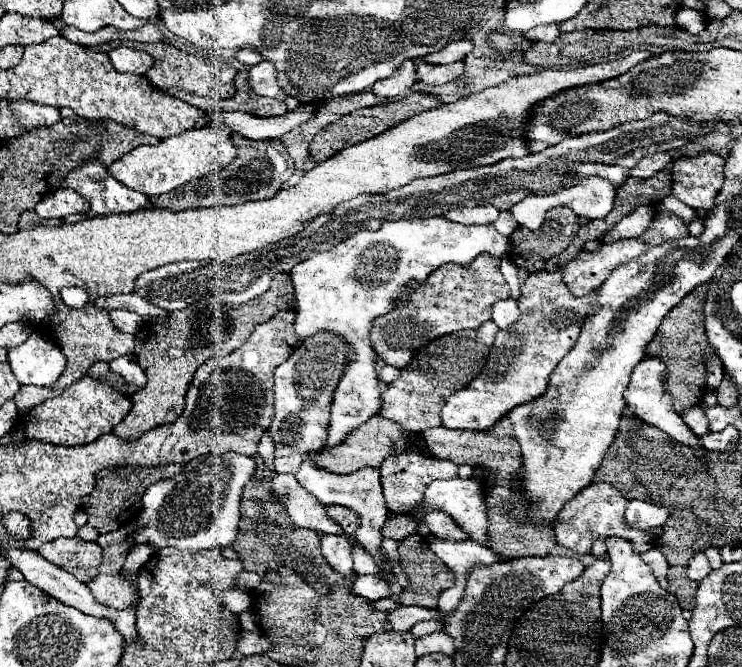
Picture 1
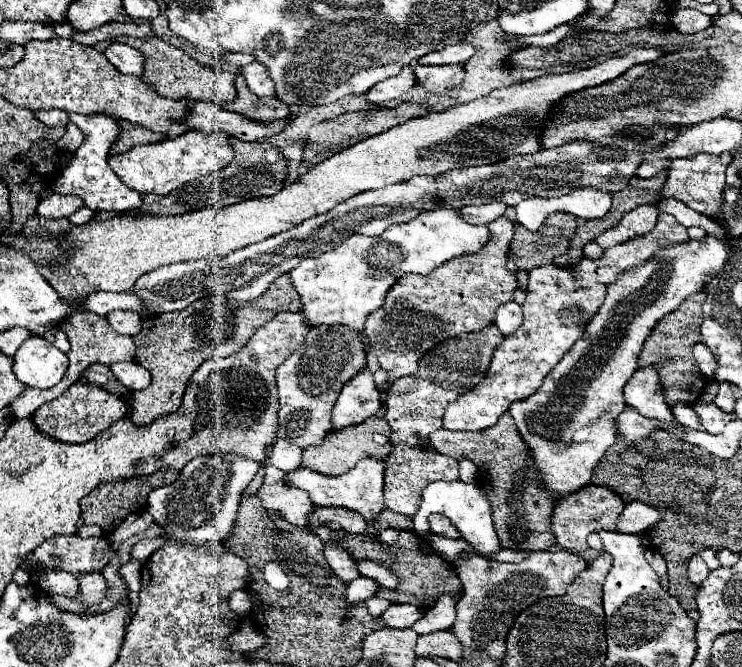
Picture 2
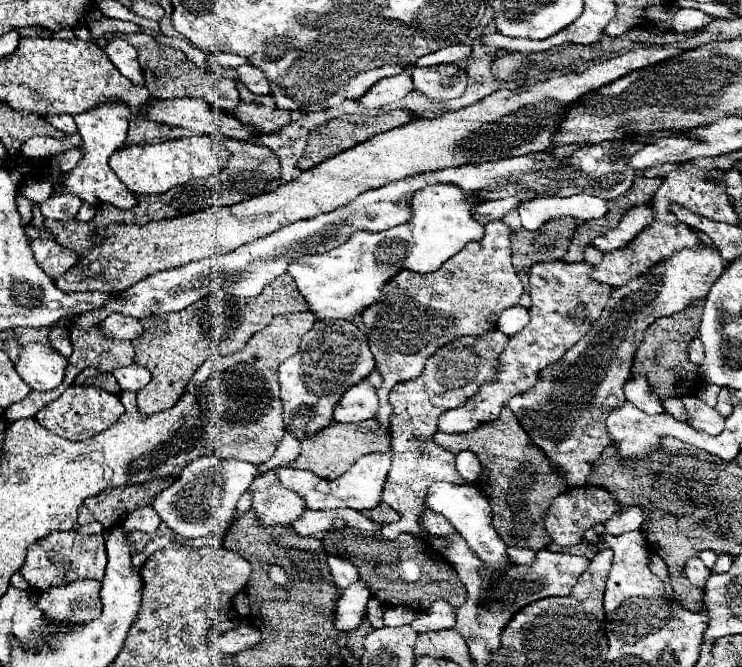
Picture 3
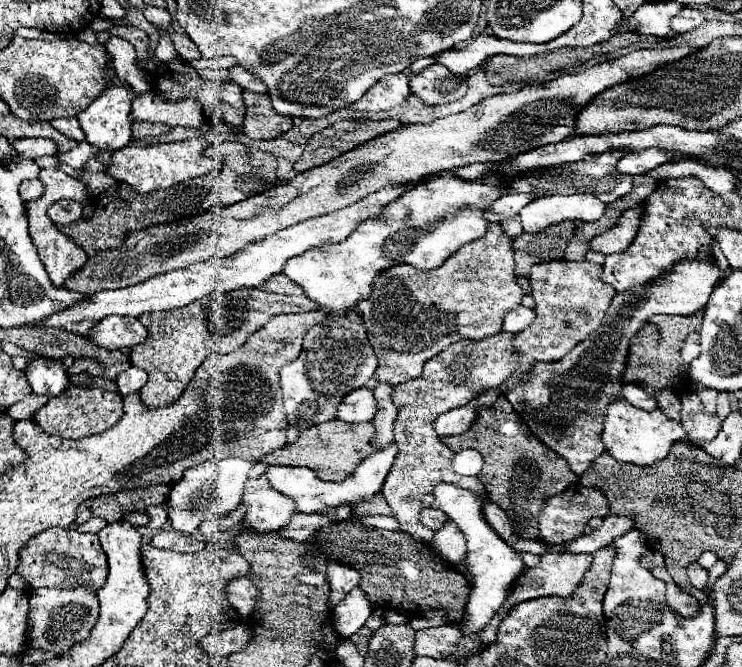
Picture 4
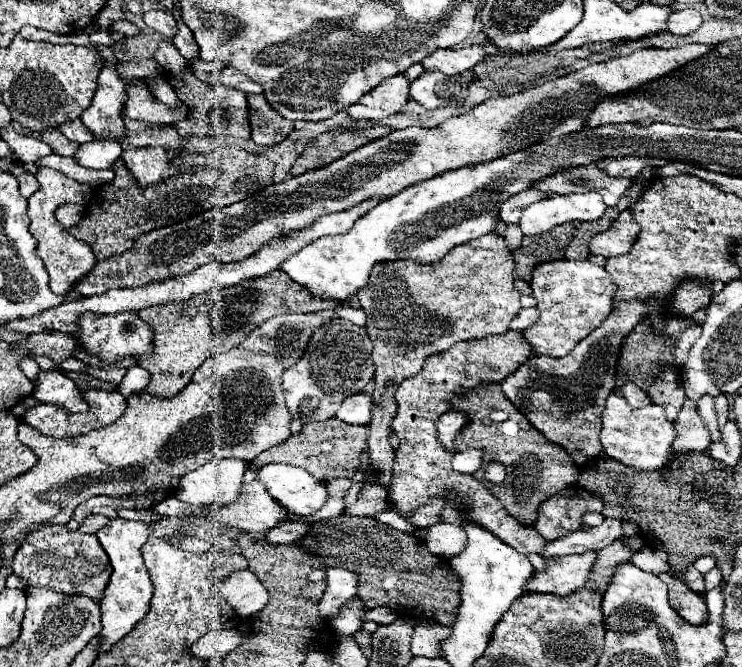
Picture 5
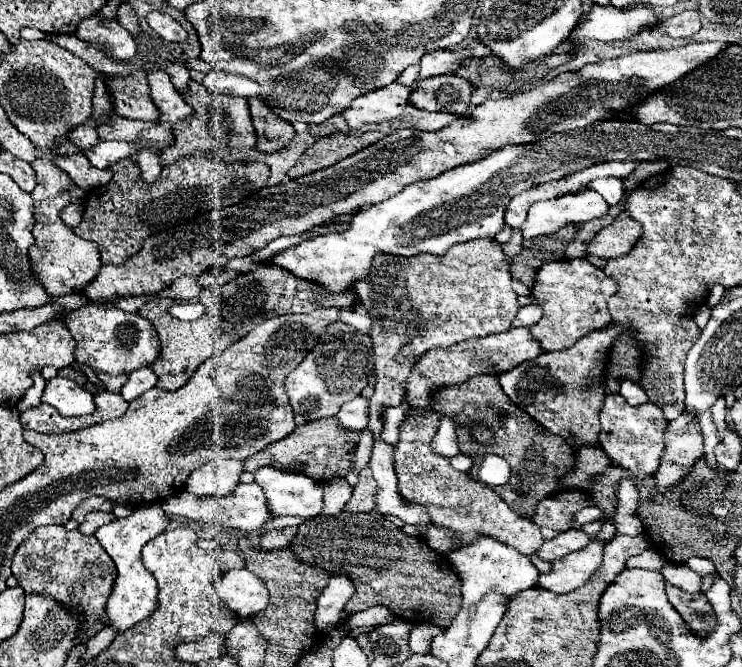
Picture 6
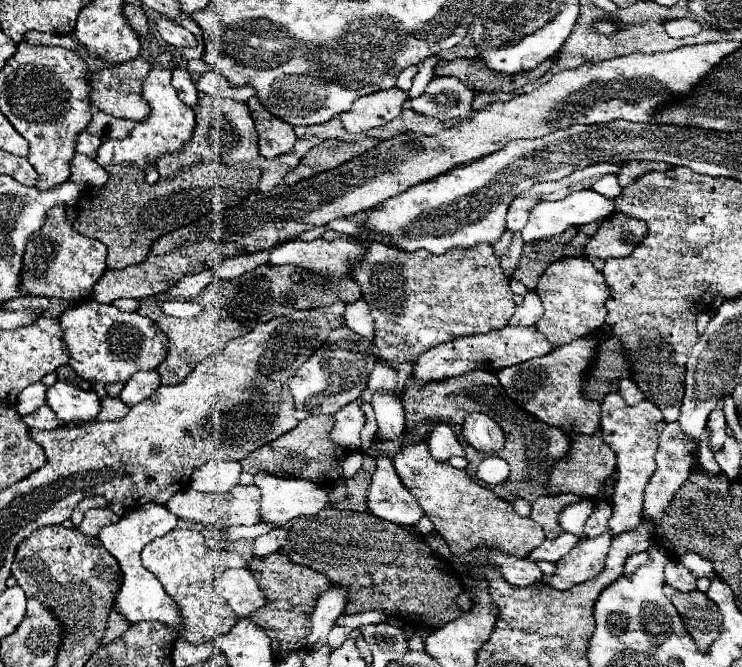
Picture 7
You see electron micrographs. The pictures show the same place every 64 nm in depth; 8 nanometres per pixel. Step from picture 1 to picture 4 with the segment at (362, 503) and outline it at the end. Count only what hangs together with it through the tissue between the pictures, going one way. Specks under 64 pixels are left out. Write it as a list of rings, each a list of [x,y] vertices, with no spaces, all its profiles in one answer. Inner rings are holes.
[[[393,442],[383,452],[374,452],[368,455],[360,462],[358,468],[352,473],[352,476],[349,476],[348,480],[344,480],[344,482],[323,481],[320,478],[316,478],[316,474],[309,468],[294,466],[268,466],[268,470],[266,470],[264,476],[268,478],[268,482],[272,484],[272,488],[276,492],[280,492],[280,494],[288,496],[290,500],[294,500],[298,512],[314,514],[314,512],[322,512],[322,508],[326,508],[326,506],[340,506],[344,502],[356,504],[360,500],[366,500],[372,494],[380,492],[397,452],[398,447]]]

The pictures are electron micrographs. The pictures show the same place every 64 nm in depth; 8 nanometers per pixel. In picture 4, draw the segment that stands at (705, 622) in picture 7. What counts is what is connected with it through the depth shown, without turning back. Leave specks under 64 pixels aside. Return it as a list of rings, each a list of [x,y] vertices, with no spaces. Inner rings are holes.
[[[656,568],[656,570],[652,570],[652,574],[656,576],[656,578],[660,578],[660,580],[664,580],[666,582],[666,600],[668,600],[668,606],[672,608],[672,610],[676,610],[678,614],[682,614],[684,618],[696,618],[698,614],[700,614],[700,604],[698,604],[698,600],[692,596],[692,594],[688,594],[686,590],[682,590],[674,580],[672,580],[672,576],[666,572],[666,570],[662,570],[662,568]]]

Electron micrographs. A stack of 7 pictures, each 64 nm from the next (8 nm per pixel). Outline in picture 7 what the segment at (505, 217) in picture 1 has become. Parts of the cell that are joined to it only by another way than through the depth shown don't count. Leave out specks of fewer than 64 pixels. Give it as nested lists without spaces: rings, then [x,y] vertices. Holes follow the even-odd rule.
[[[368,242],[364,256],[352,264],[352,278],[360,284],[362,298],[374,316],[376,354],[386,358],[400,374],[398,394],[406,388],[406,378],[426,350],[456,336],[504,328],[516,308],[508,286],[510,280],[504,278],[492,246],[450,250],[444,256],[436,256],[426,250],[406,252]],[[386,456],[378,458],[378,468],[370,480],[366,504],[368,512],[374,516],[402,526],[412,526],[424,516],[420,504],[402,484],[392,460]]]

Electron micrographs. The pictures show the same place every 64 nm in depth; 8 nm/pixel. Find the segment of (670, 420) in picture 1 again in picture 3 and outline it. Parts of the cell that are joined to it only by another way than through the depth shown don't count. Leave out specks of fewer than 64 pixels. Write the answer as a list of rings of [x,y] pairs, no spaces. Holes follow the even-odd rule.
[[[634,376],[624,386],[626,400],[632,402],[636,408],[640,408],[646,414],[658,414],[664,412],[662,400],[654,394],[654,390],[648,386],[648,380],[644,376]]]

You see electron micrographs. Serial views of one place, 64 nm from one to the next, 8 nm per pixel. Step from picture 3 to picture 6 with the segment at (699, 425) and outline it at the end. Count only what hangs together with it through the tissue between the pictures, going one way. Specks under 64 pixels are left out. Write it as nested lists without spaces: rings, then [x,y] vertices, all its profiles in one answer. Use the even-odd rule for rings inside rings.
[[[682,412],[680,418],[668,422],[664,444],[660,468],[652,476],[656,494],[664,494],[676,486],[690,472],[694,462],[704,456],[700,426],[694,418],[688,418],[688,412]]]

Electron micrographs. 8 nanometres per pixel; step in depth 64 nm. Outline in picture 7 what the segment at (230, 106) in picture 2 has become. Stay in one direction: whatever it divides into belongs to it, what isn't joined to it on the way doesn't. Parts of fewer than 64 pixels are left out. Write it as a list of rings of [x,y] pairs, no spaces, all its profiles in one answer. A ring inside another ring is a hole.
[[[256,98],[248,100],[248,108],[250,108],[250,114],[256,124],[260,156],[278,158],[278,156],[290,152],[296,142],[294,126],[272,116],[268,110],[264,110],[264,106]]]

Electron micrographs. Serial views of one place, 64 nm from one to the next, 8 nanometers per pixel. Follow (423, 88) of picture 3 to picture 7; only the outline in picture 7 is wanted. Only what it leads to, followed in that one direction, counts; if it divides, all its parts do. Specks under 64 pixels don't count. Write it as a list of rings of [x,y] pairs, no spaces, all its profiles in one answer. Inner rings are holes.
[[[432,78],[424,94],[410,104],[422,116],[432,116],[440,122],[466,118],[472,114],[474,92],[468,90],[458,78]]]

